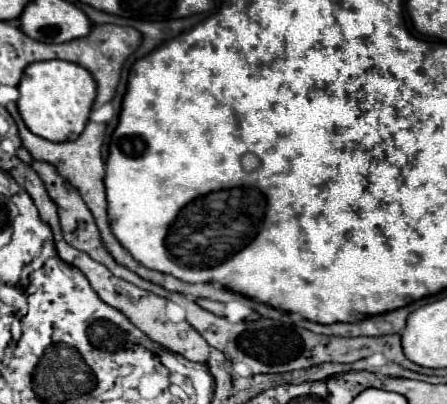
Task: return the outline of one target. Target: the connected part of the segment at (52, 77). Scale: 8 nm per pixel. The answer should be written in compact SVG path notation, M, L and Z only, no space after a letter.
M40 61L24 69L24 75L18 83L20 99L16 101L18 113L26 127L48 141L74 141L88 123L88 115L96 97L96 83L92 75L70 61Z

